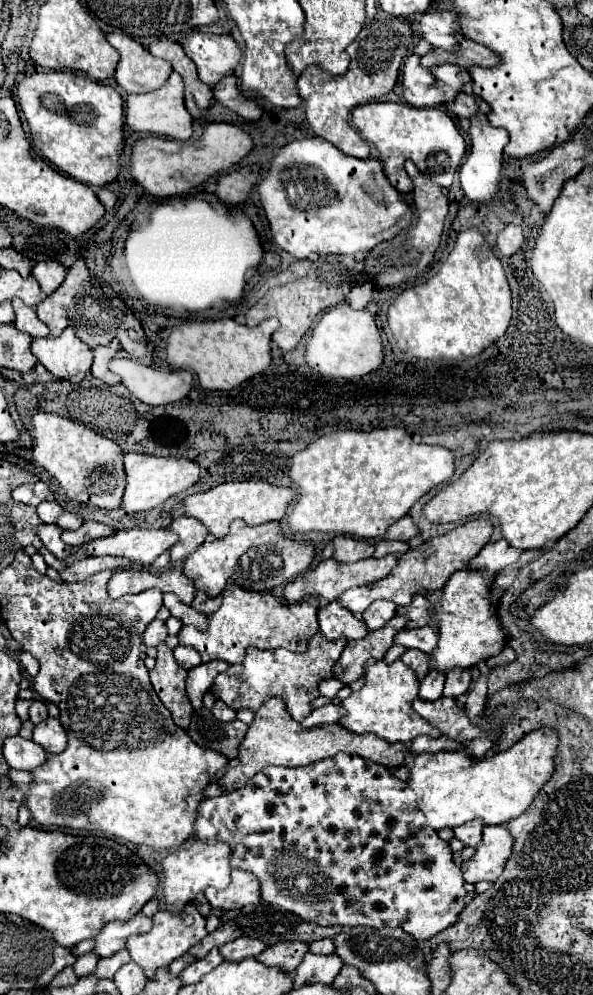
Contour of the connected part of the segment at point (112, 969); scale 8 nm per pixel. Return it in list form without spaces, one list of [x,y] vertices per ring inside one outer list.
[[[122,949],[122,951],[118,951],[116,955],[112,955],[112,957],[108,957],[108,959],[100,959],[98,965],[96,965],[94,975],[96,975],[98,979],[112,979],[114,973],[116,973],[124,963],[128,963],[128,961],[130,961],[130,955],[126,953],[126,949]]]

